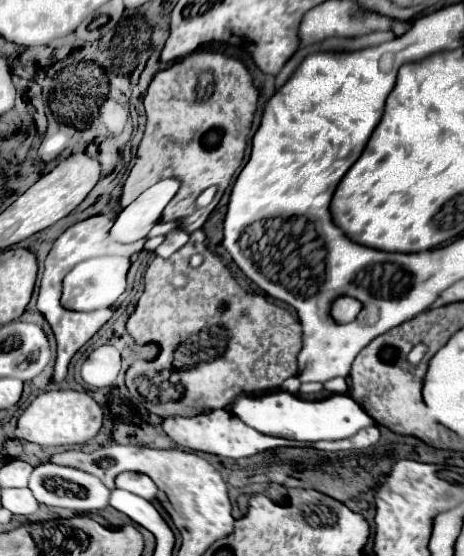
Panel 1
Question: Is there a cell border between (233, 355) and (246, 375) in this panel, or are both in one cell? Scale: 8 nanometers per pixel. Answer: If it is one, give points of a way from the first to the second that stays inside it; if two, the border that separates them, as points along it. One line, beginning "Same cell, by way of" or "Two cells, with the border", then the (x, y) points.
Same cell, by way of (242, 364)

